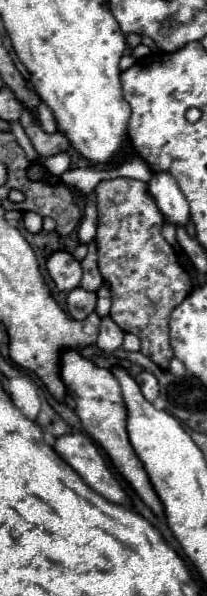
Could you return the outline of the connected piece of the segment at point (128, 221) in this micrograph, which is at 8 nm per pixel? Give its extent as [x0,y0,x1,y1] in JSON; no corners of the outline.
[95,178,191,370]

